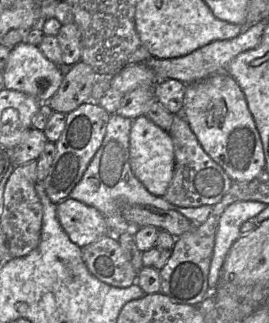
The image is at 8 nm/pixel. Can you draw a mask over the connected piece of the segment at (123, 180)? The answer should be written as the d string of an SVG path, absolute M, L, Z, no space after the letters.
M111 114L107 124L106 134L91 159L82 178L69 194L69 198L76 199L96 208L104 216L110 234L118 236L130 230L128 223L121 215L123 204L149 205L162 210L174 210L185 216L194 228L202 225L208 219L213 206L179 207L164 199L163 196L152 195L133 174L130 165L130 130L133 120Z

